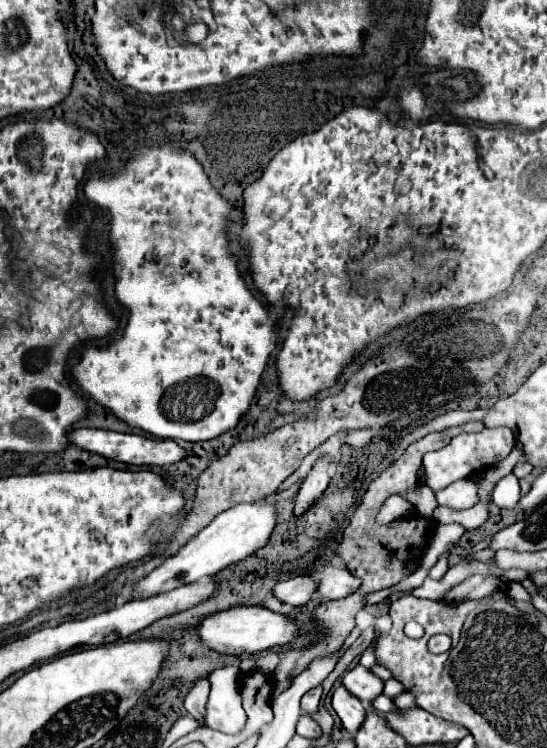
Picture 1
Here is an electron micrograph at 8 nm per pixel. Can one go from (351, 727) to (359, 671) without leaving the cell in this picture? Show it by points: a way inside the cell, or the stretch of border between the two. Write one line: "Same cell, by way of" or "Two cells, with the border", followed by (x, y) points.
Two cells, with the border (342, 685), (353, 696), (362, 700), (369, 710)

